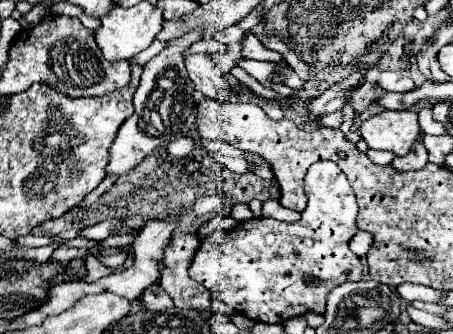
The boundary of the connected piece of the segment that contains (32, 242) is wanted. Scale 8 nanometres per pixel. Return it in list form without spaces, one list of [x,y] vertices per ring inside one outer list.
[[[32,234],[26,236],[26,238],[20,238],[20,240],[16,240],[16,244],[20,246],[20,248],[24,248],[24,246],[45,246],[52,244],[54,242],[53,237],[47,236],[34,236]]]

